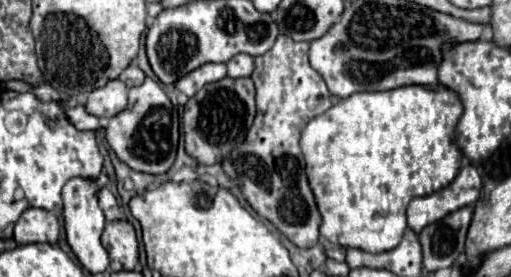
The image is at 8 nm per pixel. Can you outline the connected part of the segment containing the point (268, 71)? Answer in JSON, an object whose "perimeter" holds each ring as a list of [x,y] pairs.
{"perimeter":[[[279,36],[269,52],[255,56],[251,78],[257,88],[257,116],[245,142],[235,146],[223,160],[225,174],[237,182],[251,208],[299,248],[315,246],[321,226],[321,214],[305,176],[299,136],[311,118],[323,114],[337,102],[329,94],[323,78],[311,68],[307,52],[309,42]]]}

